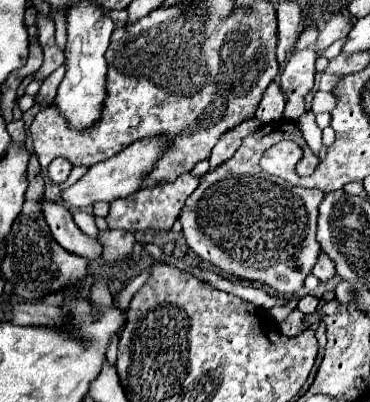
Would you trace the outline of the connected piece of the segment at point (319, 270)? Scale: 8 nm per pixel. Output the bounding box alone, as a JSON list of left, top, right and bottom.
[312,253,336,283]

